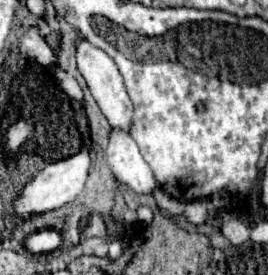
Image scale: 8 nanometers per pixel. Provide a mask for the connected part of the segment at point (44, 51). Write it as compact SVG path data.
M30 25L26 31L26 37L20 39L20 49L24 57L32 57L36 59L40 65L44 67L54 67L56 65L56 55L52 53L52 49L48 47L48 43L40 37L40 29L38 25Z

